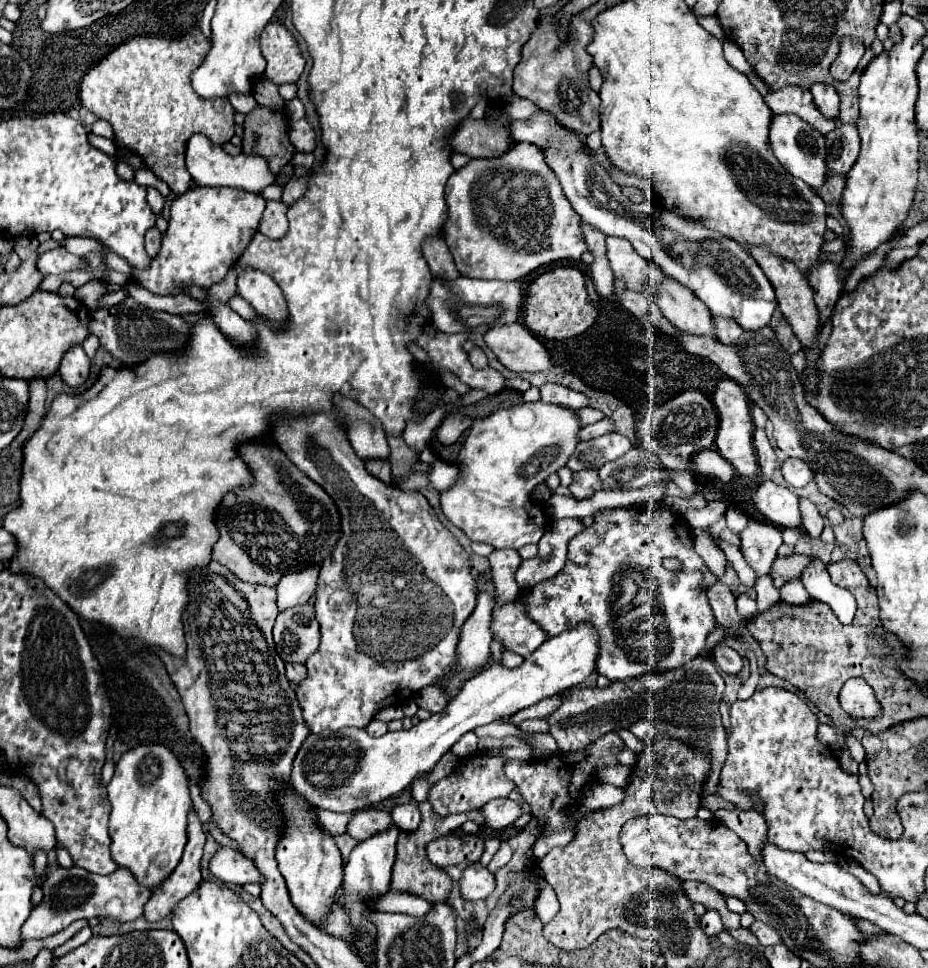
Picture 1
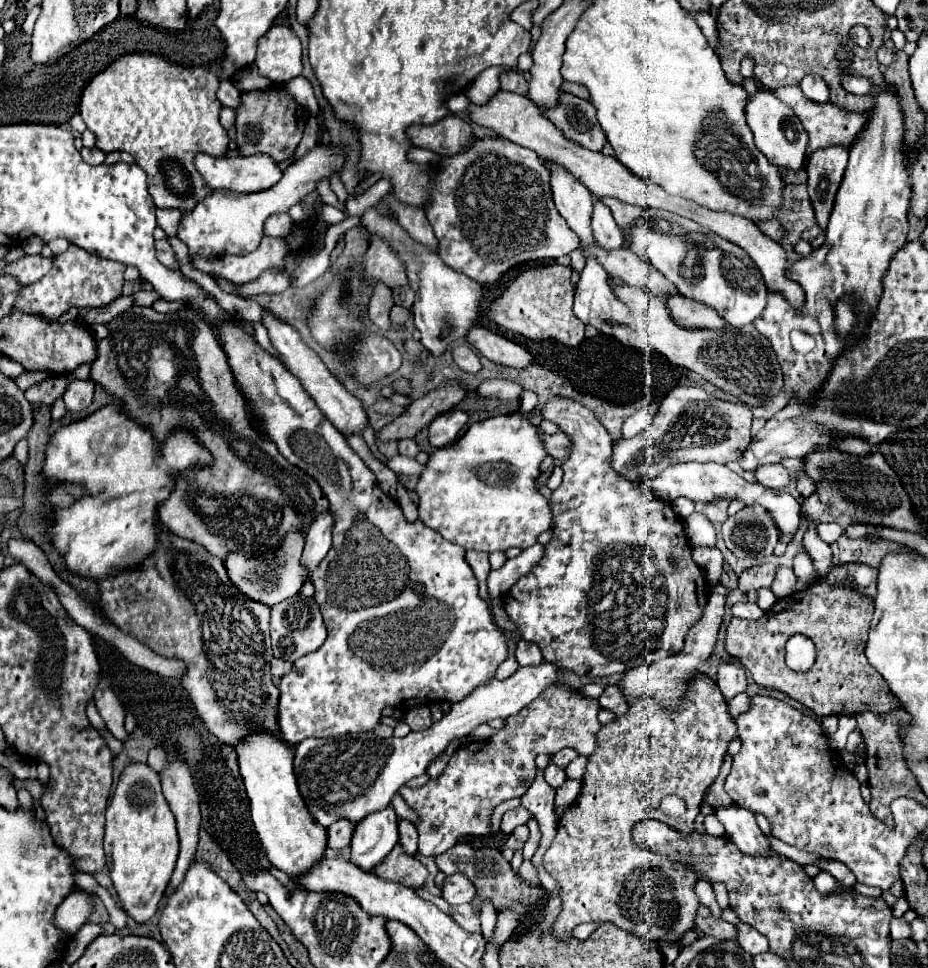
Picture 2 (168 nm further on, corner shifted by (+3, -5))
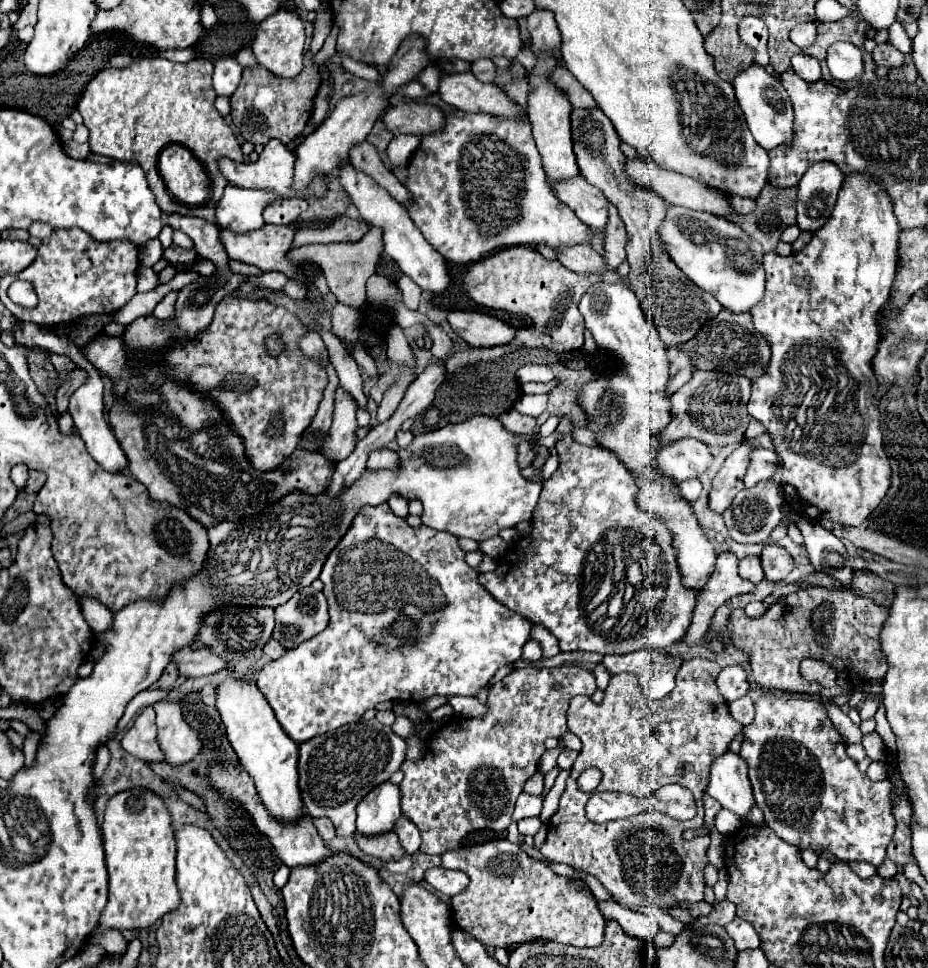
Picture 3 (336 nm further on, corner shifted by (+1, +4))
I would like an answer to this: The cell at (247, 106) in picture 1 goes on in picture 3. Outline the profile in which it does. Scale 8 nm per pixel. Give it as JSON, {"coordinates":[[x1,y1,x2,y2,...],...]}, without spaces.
{"coordinates":[[220,58,214,62,214,90,218,96,232,96,242,76,242,66,234,58]]}

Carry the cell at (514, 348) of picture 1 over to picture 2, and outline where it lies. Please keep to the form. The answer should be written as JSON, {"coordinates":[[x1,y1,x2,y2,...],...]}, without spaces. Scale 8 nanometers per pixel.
{"coordinates":[[472,327,466,333,468,343,486,359,500,363,500,365,508,365,508,367,528,367,532,363,532,355,516,345,514,341,492,333,490,329,484,327]]}

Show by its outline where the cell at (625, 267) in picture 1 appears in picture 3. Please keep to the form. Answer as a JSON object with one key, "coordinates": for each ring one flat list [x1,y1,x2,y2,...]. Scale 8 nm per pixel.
{"coordinates":[[582,176,572,178,570,182,552,184,552,190,564,204,568,204,576,212,576,216,584,224,596,230,604,230,608,222,608,200,602,190,590,186]]}

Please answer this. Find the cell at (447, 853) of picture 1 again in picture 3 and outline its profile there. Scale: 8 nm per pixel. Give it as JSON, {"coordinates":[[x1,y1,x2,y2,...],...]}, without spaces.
{"coordinates":[[510,840,448,850,442,854,442,866,462,870,470,876,470,886,452,898,452,914,454,922,488,948,508,948,540,938,578,948,598,946,602,942,606,920,590,892,570,888,566,876,554,874,552,868,534,860]]}

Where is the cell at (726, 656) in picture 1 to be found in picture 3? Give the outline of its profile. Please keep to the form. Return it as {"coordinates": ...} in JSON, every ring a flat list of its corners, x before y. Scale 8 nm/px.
{"coordinates":[[726,666,726,668,722,668,722,672,718,674,716,684,718,684,720,694,726,698,726,702,742,698,750,688,748,676,746,676,742,666]]}

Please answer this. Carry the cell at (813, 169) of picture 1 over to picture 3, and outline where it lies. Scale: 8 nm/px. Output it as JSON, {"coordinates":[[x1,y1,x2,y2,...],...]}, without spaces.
{"coordinates":[[752,64,744,72,740,72,732,82,738,104,746,116,748,128,750,128,752,136,756,138,756,142,766,150,788,144,794,138,794,108,792,108,792,102,790,102,786,90,778,82,780,82,778,76,768,74,758,64]]}

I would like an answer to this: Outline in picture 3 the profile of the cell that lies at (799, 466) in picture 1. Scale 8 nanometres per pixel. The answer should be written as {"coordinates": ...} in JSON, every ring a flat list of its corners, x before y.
{"coordinates":[[758,448,752,452,750,466,748,466,748,472,744,476,744,486,752,488,762,480,770,480,770,478,774,478,774,474,778,470,780,470,780,466,778,466,776,452,766,450,766,448]]}

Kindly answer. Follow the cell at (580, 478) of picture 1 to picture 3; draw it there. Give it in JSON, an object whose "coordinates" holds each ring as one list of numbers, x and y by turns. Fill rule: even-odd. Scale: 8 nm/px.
{"coordinates":[[570,416,560,418,556,428,556,432,562,434,562,438,556,442,560,466,550,476,550,480,544,482,540,502,532,518,532,534,510,544,506,554,498,558,498,568,494,572,480,574,480,582,512,612,522,614,534,624,546,626,558,638,562,652,588,650,606,656,676,644,682,640,686,628,692,622,692,610,696,606,698,592,682,584,678,550,672,546,674,536,660,516,650,514,638,506,638,482,632,472,614,456,614,452,576,442,572,436,574,428,576,426],[610,526,638,530,646,542,654,542,654,546,658,546,658,554,662,554,658,562,666,562,666,566,662,566,662,574,666,574,666,598,662,598,658,614,654,614,654,618,642,626,642,630,646,630,646,638,638,634,634,642,630,642,630,638,618,638,618,642,610,642,610,638,594,634,594,630,590,630,590,618,586,618,586,610,582,610,582,562,586,562,586,550,590,550,590,542,594,542,602,530,610,530]]}

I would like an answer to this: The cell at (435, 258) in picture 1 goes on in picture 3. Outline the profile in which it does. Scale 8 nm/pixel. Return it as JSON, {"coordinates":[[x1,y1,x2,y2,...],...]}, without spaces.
{"coordinates":[[362,142,362,144,354,146,350,152,352,152,352,154,350,154,350,164,352,164,356,170,360,170,360,172,368,174,370,178,374,178,374,180,376,180,384,190,388,190,390,196,394,196,400,204,404,204,404,206,410,206,410,204,412,204,412,194,410,194,410,190,408,190,404,184,400,184,398,178,382,164,382,160,380,160,380,156,378,156,378,152,374,150,372,144]]}

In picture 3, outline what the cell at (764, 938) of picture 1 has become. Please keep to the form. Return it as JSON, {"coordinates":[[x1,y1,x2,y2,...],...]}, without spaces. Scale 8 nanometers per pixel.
{"coordinates":[[734,918,728,926,726,932,734,938,738,950,748,950,748,948,758,948,760,946,760,936,756,934,754,926,742,918]]}

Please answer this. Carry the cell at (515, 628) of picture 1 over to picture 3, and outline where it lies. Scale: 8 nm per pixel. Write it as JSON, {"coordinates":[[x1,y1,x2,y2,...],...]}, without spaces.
{"coordinates":[[528,640,528,642,524,644,524,648,522,648,522,660,536,662,536,660,540,660,540,658,542,658,542,650,540,650,538,642,534,642,534,640]]}

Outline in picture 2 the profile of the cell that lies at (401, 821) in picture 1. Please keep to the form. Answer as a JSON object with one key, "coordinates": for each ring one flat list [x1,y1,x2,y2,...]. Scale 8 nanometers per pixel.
{"coordinates":[[400,819,398,821,398,827,400,827,400,845,404,849,404,853,408,855,414,855,416,853,416,847,418,847,418,833,416,833,416,827,406,821,406,819]]}

